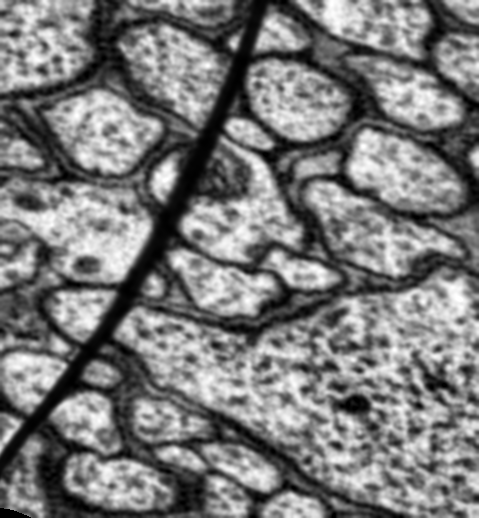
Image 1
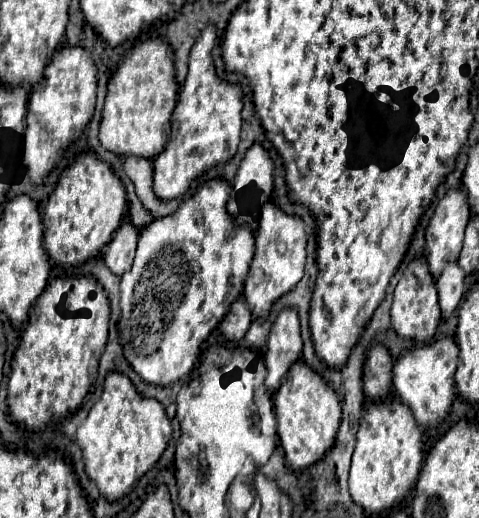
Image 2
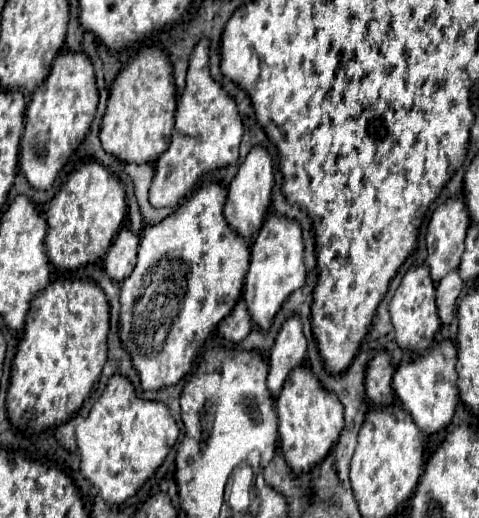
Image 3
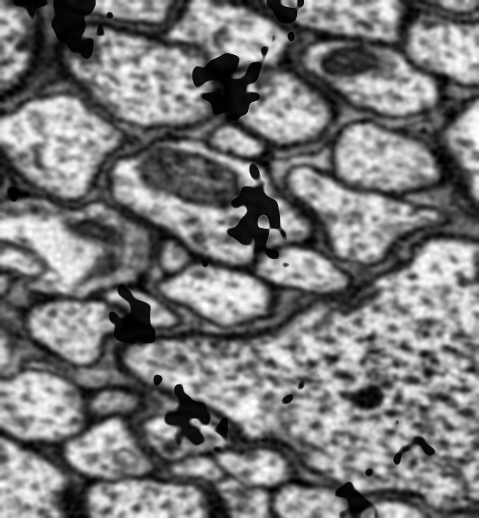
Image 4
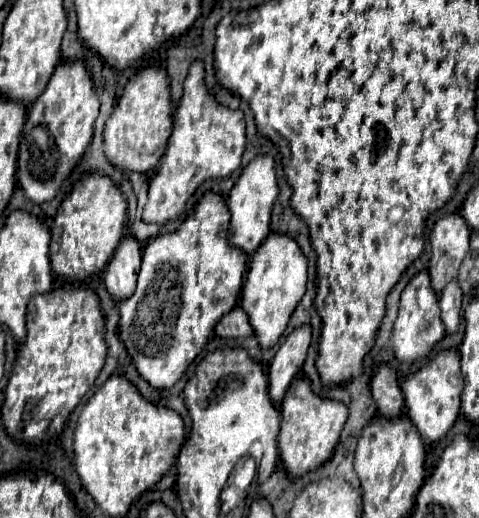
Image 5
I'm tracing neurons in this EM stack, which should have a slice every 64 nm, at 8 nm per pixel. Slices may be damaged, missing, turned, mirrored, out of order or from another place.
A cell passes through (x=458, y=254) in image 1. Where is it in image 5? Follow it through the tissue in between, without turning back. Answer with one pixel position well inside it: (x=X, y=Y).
(x=208, y=142)

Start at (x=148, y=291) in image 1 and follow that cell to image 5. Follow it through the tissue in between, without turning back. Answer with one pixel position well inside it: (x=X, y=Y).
(x=288, y=362)

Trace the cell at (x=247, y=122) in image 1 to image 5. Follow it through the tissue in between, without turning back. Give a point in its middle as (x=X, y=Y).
(x=120, y=279)

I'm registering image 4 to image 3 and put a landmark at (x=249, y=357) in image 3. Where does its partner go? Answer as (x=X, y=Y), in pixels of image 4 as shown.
(x=142, y=269)

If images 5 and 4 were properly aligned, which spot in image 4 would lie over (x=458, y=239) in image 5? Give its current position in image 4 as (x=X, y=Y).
(x=260, y=477)

